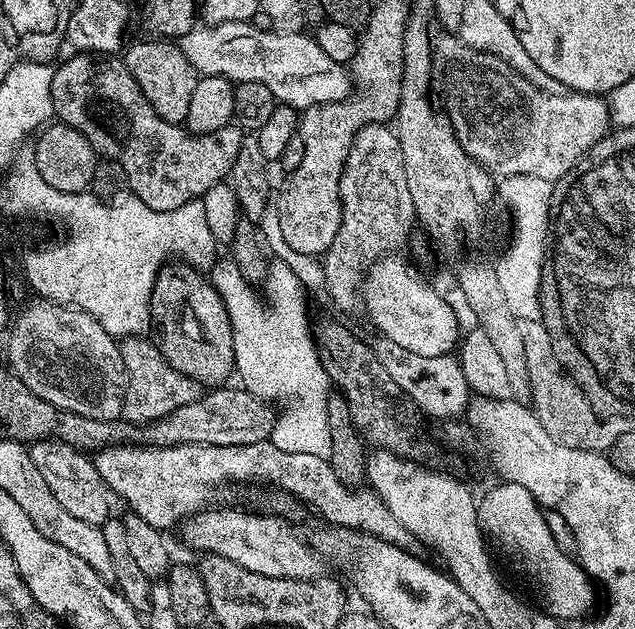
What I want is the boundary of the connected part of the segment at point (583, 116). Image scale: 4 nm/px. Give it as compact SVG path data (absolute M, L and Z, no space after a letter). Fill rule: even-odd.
M442 32L433 39L434 59L432 60L432 79L433 89L442 97L440 101L441 109L444 111L446 119L450 122L450 126L454 130L456 140L460 144L460 148L466 153L466 157L470 159L475 167L483 166L490 174L495 174L495 179L501 180L512 176L534 176L542 180L546 180L551 184L560 178L565 178L566 174L574 167L584 154L587 154L596 143L605 138L612 126L612 111L605 97L597 94L579 94L577 92L563 92L560 94L549 94L543 90L538 90L534 84L528 81L524 76L520 76L520 72L516 72L516 68L512 68L504 60L500 60L500 56L489 54L488 52L480 52L476 48L468 48L465 46L454 32Z

